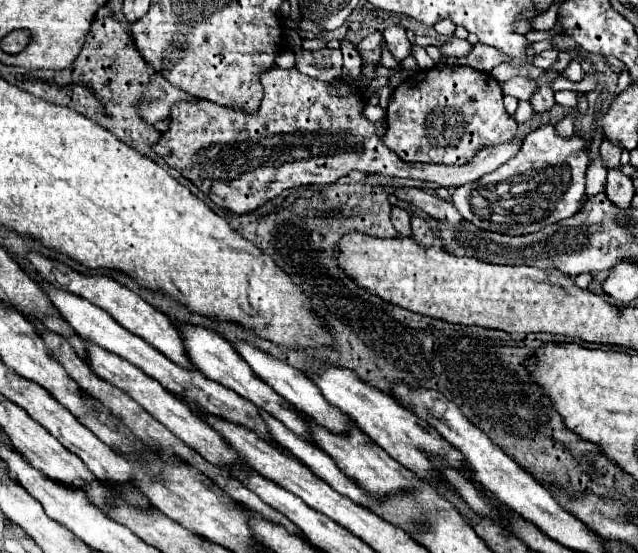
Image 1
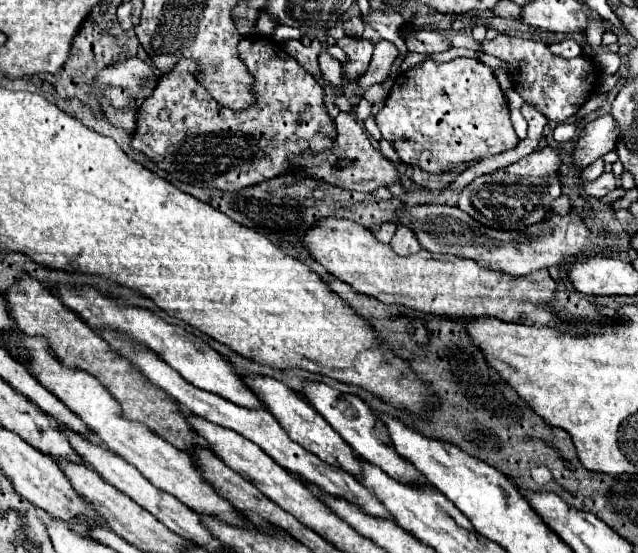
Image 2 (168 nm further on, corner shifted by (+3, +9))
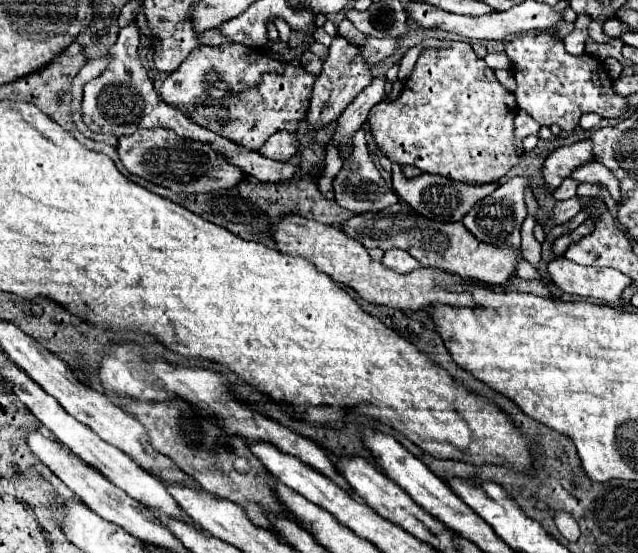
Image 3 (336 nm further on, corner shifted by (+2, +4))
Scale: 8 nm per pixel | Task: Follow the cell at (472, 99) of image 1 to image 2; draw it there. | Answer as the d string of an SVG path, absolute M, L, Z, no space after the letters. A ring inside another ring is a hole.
M426 58L422 64L400 72L384 108L374 116L376 124L402 162L420 166L430 174L454 172L458 166L486 158L490 154L502 154L518 144L518 136L510 124L510 110L502 88L494 78L494 70L474 58L454 58L450 62L436 62Z

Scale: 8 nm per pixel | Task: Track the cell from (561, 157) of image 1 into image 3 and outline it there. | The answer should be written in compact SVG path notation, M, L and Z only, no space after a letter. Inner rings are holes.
M509 177L505 183L501 183L491 195L481 199L481 203L475 203L469 215L465 215L463 225L479 239L491 245L513 245L519 247L521 243L521 223L527 215L525 209L525 193L535 193L539 187L533 185L531 177Z

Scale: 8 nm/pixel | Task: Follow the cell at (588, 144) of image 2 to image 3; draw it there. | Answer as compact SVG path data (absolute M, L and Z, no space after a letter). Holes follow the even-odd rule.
M583 139L577 141L569 147L559 147L555 149L545 165L543 165L543 177L545 183L549 187L559 187L563 183L563 179L567 179L577 167L583 167L587 163L593 163L595 155L593 155L593 141L591 139Z

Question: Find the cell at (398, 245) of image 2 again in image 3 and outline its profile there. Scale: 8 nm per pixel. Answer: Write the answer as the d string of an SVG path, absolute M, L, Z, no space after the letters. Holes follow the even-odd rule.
M401 249L387 251L385 257L383 257L383 263L385 263L385 267L389 267L393 271L399 271L399 273L409 273L409 271L421 267L417 263L417 259L413 259L407 251L401 251Z

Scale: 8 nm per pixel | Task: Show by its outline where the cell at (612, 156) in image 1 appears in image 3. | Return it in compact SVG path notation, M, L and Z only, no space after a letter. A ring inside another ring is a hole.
M565 179L557 189L555 189L555 193L553 193L553 197L557 199L557 201L563 201L563 199L571 199L575 193L577 193L577 181L575 179Z

